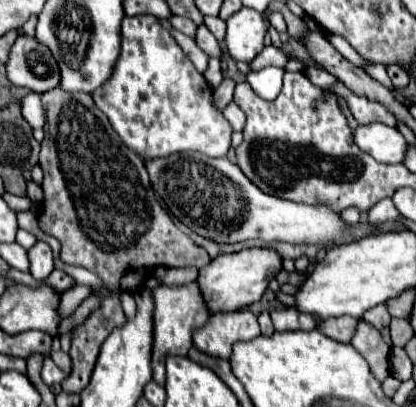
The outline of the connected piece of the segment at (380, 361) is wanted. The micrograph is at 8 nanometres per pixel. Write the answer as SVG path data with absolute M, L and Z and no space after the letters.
M360 320L360 326L356 330L356 336L352 338L352 346L366 358L372 374L376 380L386 380L390 374L390 348L384 344L380 332Z

